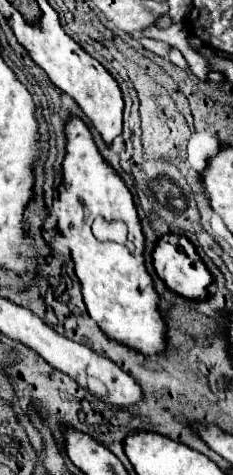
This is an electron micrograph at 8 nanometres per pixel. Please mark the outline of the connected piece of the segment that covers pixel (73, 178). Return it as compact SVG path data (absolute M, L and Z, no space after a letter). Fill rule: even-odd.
M72 118L66 124L66 136L68 154L62 162L64 180L56 214L58 228L76 264L76 276L82 284L88 314L112 340L120 340L136 348L136 352L160 352L160 348L164 348L164 318L160 316L160 298L154 290L154 280L144 264L144 234L132 194L124 180L104 162L82 120ZM96 216L102 216L106 222L122 220L128 226L128 240L136 246L136 252L130 254L122 244L98 242L90 230Z

